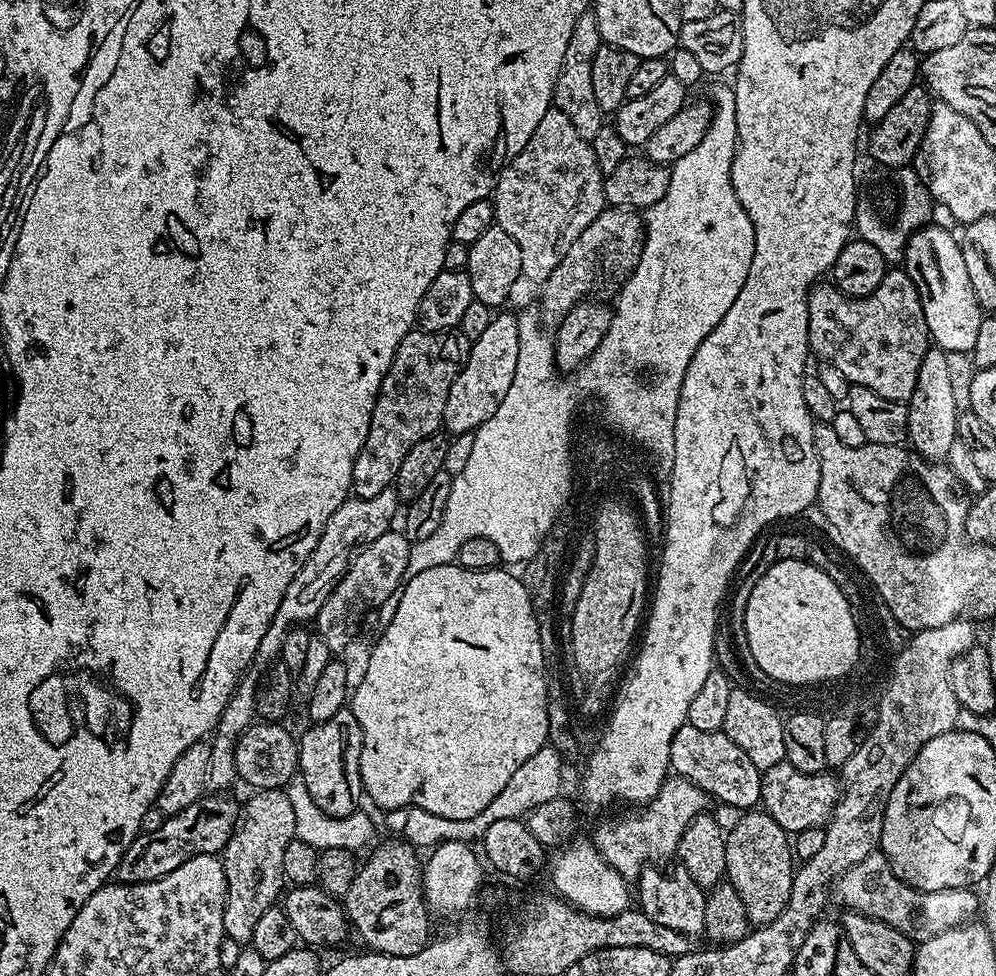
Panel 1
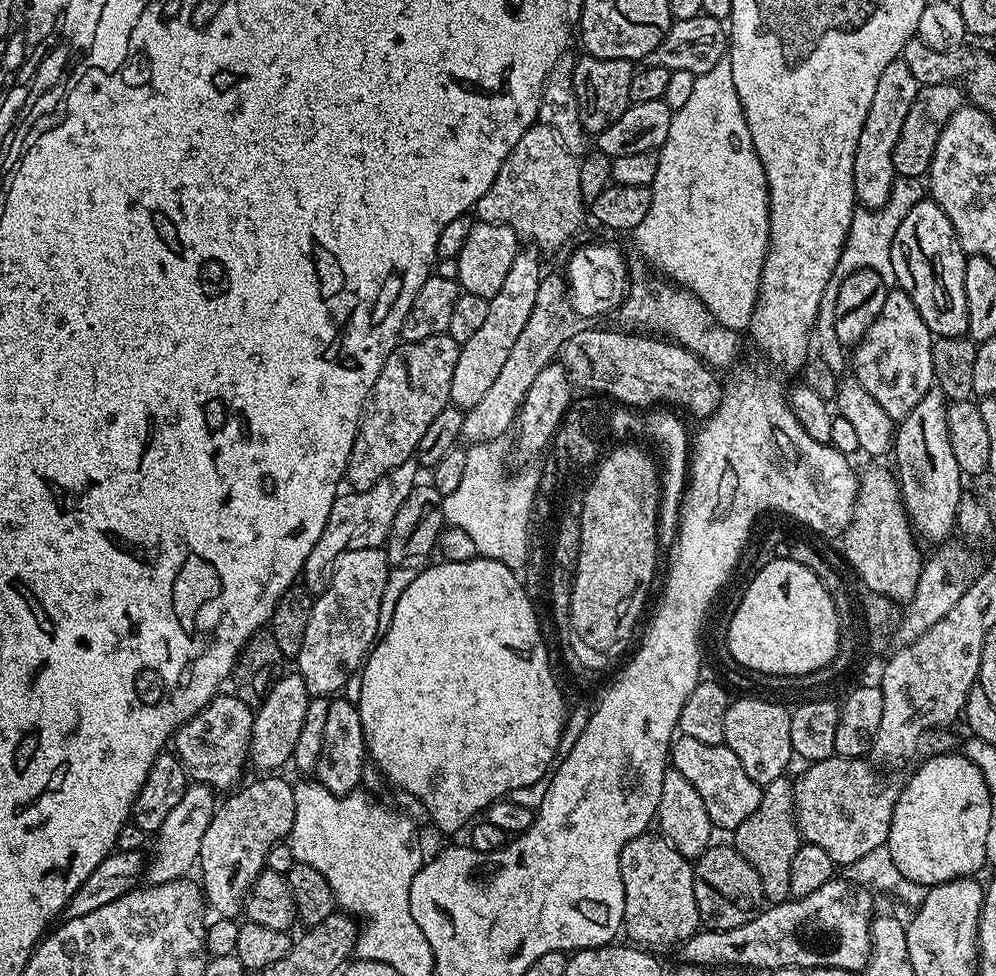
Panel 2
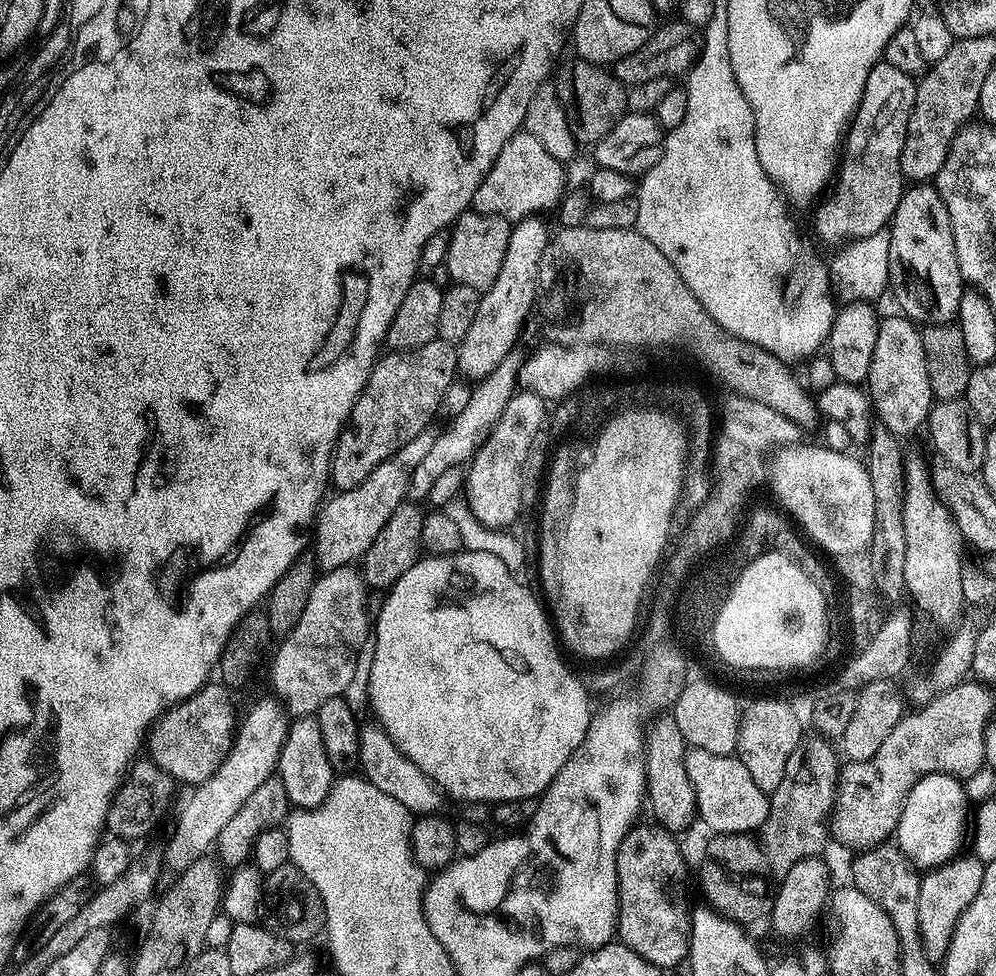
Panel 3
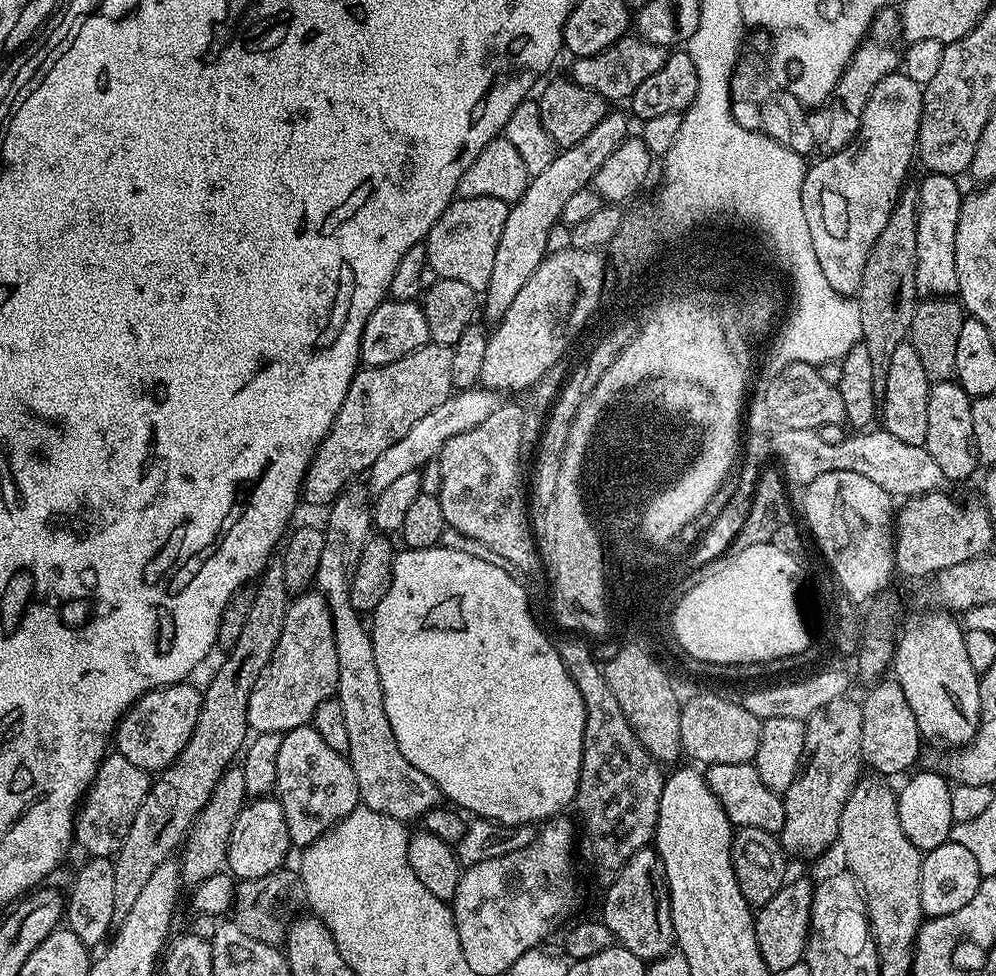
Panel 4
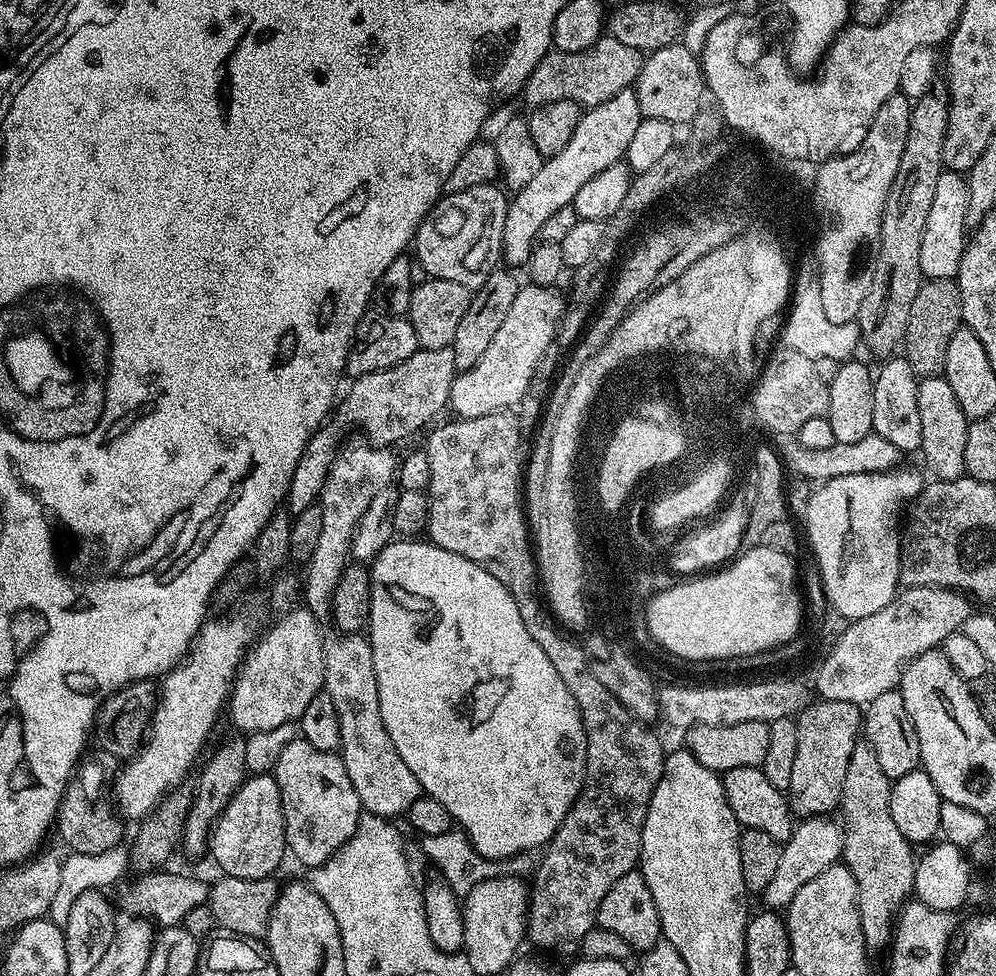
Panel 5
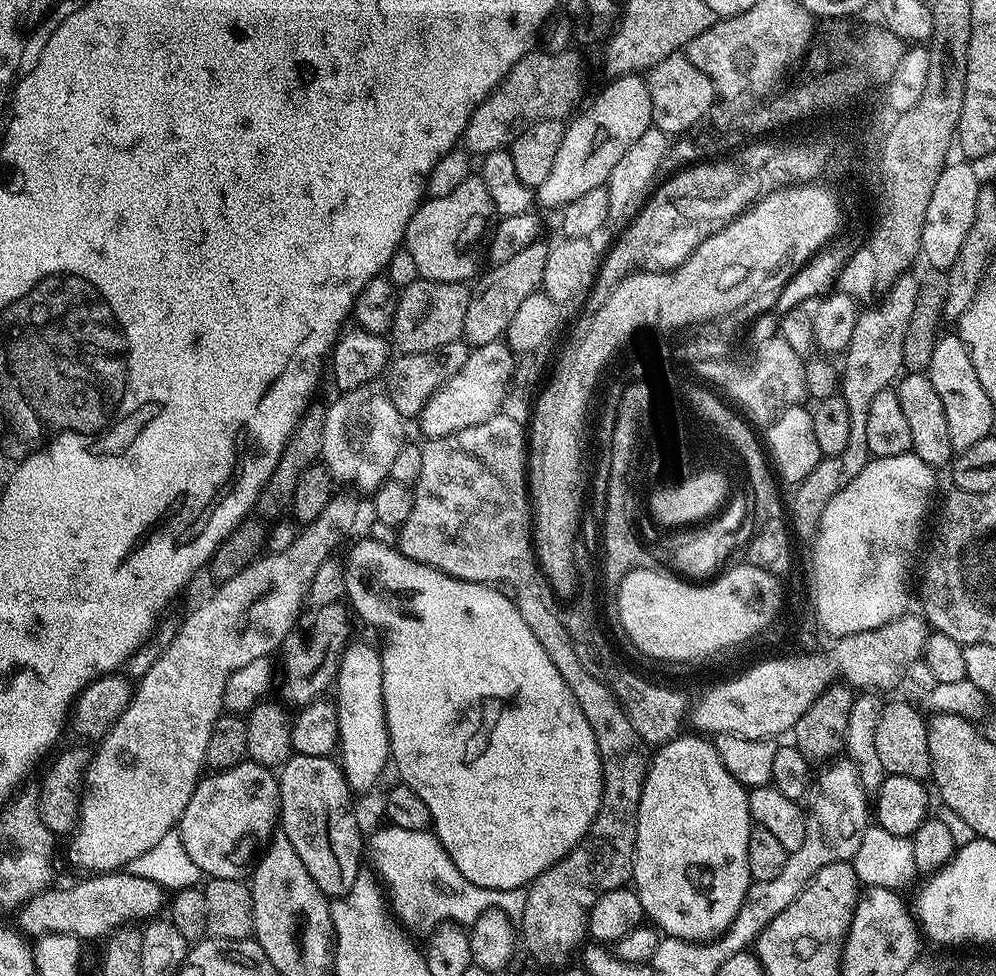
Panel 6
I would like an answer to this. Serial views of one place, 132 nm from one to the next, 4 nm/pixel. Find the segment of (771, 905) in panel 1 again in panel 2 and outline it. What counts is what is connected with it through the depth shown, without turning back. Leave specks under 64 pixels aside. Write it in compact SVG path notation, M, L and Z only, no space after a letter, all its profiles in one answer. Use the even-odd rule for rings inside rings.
M787 775L780 776L774 782L763 785L758 802L758 810L742 822L731 833L730 840L736 849L758 870L758 878L762 878L764 899L769 905L780 904L792 896L790 890L790 862L794 862L794 854L798 854L802 837L796 827L796 804L792 800L793 781Z

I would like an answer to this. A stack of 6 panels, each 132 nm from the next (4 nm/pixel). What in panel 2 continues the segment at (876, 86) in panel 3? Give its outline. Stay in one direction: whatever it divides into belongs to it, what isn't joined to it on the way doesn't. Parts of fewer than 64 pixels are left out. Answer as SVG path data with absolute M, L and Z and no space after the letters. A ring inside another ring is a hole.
M902 58L890 62L878 78L874 102L870 102L870 114L866 114L866 122L862 126L862 134L858 134L858 146L854 150L854 190L863 207L881 208L891 197L892 183L897 178L892 158L894 142L898 140L902 122L906 122L906 113L914 103L917 87L914 74L910 74Z

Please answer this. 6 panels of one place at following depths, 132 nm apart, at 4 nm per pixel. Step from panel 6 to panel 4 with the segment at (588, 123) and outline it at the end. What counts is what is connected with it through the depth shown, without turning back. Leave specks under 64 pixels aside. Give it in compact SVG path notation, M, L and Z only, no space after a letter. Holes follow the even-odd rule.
M616 110L609 111L582 142L557 151L554 162L542 170L542 174L529 179L522 198L518 198L509 207L506 226L502 226L502 238L498 242L498 251L494 253L494 270L490 274L490 286L482 293L482 316L485 321L498 322L510 310L510 302L518 298L518 290L530 282L530 274L548 255L546 238L550 230L563 217L566 202L576 191L589 187L598 174L598 166L614 152L629 135L629 117Z

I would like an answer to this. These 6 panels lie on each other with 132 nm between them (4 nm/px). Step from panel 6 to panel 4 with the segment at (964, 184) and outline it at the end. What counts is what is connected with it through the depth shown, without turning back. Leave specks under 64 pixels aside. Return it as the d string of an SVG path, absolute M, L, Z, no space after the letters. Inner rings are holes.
M938 174L925 175L925 180L918 184L920 193L920 209L918 210L918 250L916 254L916 291L924 298L948 298L956 292L958 286L958 266L954 266L956 253L956 231L960 217L960 201L962 191L957 177Z

